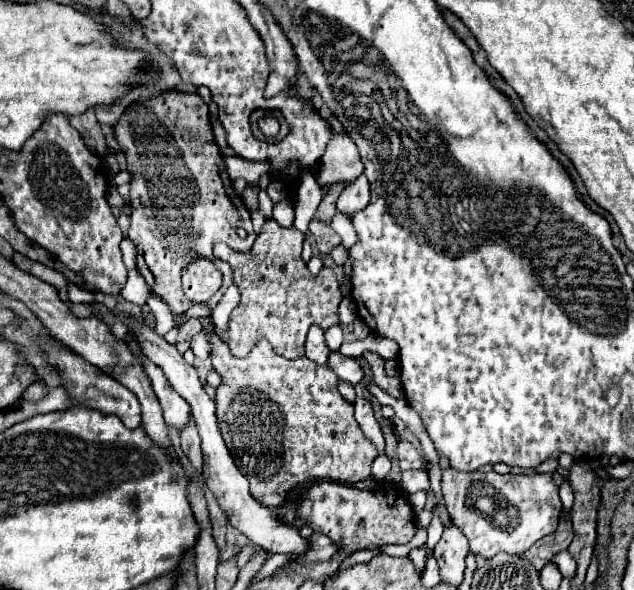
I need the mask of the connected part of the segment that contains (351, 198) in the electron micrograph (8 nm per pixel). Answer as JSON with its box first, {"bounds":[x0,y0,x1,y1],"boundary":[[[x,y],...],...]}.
{"bounds":[336,175,370,217],"boundary":[[[360,175],[358,179],[344,185],[344,189],[338,195],[336,207],[350,217],[352,213],[364,209],[368,203],[370,203],[370,183],[366,175]]]}

